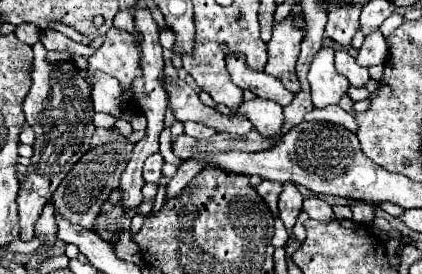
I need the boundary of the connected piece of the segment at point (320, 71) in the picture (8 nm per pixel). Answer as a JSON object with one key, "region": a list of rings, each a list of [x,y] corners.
{"region":[[[322,46],[308,70],[308,82],[312,88],[312,102],[316,108],[324,108],[328,104],[338,104],[342,94],[348,90],[346,78],[338,74],[334,66],[334,50],[332,46]]]}

